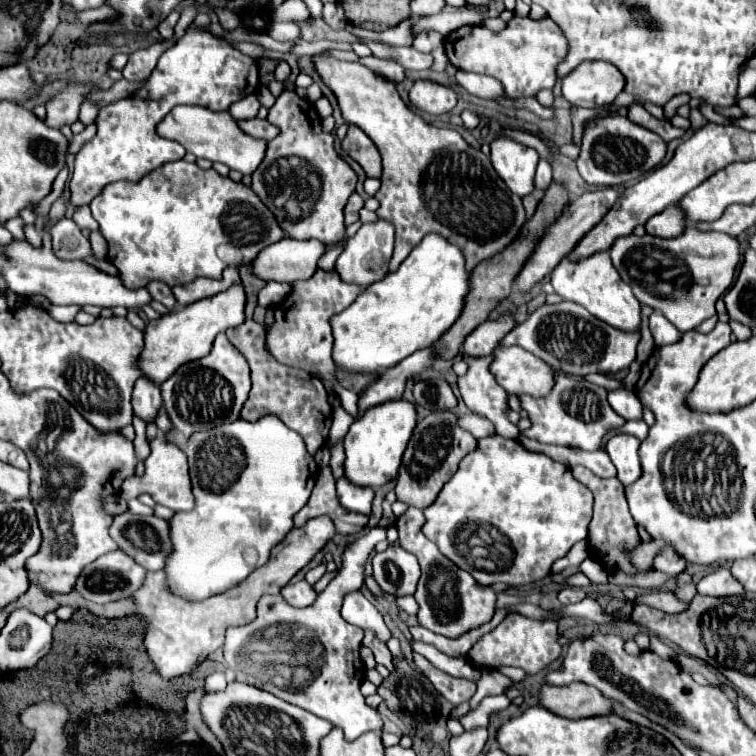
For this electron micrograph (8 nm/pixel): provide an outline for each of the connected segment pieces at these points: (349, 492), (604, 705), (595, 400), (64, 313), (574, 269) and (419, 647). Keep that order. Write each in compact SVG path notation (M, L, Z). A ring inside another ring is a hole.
M341 477L337 481L337 497L339 497L339 503L347 511L355 511L355 513L363 513L363 515L371 513L373 489L355 489L355 485L347 485L347 481L343 481L343 477Z
M571 683L565 687L543 685L539 691L539 705L565 719L583 719L609 713L613 701L601 697L591 685Z
M559 371L555 373L555 383L549 395L543 397L517 395L517 397L531 421L531 427L523 431L523 435L539 443L563 445L563 447L583 449L583 451L597 451L601 447L603 435L609 429L621 427L625 423L625 419L619 417L607 403L607 391L603 387Z
M51 305L47 311L49 311L49 315L51 315L53 319L57 319L57 321L73 321L73 317L75 317L81 309L73 309L73 307L55 307L55 305Z
M607 251L593 253L593 255L579 259L579 261L563 259L561 265L557 265L555 271L551 273L551 285L563 299L579 303L591 315L595 315L597 319L601 319L613 327L623 329L623 331L637 331L639 329L641 305L635 299L635 295L631 293L631 287L621 281L619 271L613 267Z
M411 641L411 647L415 653L427 657L437 669L453 675L453 677L463 677L463 679L469 679L469 681L479 681L481 677L481 671L475 669L469 659L455 659L455 657L449 657L445 653L441 653L439 649L435 649L433 645L427 645L427 643L421 643L421 641Z

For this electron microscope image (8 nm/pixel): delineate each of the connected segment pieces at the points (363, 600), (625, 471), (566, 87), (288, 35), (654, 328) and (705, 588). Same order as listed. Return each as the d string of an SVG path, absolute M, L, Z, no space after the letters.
M351 591L351 593L345 595L341 617L347 623L353 623L353 625L357 625L361 629L375 631L377 637L383 639L383 641L389 639L389 629L383 623L381 613L377 611L377 607L361 591Z
M615 435L609 439L609 443L605 445L615 469L617 469L617 479L623 485L631 485L633 481L639 479L639 449L641 441L633 435Z
M585 61L561 79L563 97L575 107L595 107L611 103L623 89L623 73L605 61Z
M271 22L268 34L277 41L289 41L299 37L299 27L295 23Z
M653 313L649 317L649 327L651 327L651 333L653 333L655 345L673 343L673 325L661 313Z
M721 567L709 575L705 575L697 583L697 593L701 595L713 595L713 597L729 597L729 595L741 595L743 585L733 579L731 571L727 567Z

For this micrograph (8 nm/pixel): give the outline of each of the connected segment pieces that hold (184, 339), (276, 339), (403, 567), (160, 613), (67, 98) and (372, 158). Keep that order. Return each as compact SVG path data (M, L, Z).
M233 285L231 289L217 293L215 297L207 297L205 301L199 301L187 309L175 309L157 321L149 321L149 325L143 331L143 349L137 357L137 367L141 375L153 381L155 385L161 385L183 363L205 357L211 351L211 343L217 337L217 333L227 331L245 321L243 307L245 291L241 285Z
M317 269L311 279L295 283L291 293L275 307L275 323L267 329L267 349L283 365L291 365L309 373L319 373L325 379L325 387L331 391L337 369L331 361L333 337L329 317L349 307L361 291L363 289L359 289L357 285L341 281L335 271Z
M389 547L373 557L373 577L387 595L413 595L419 575L421 571L415 555L403 551L401 547Z
M317 517L307 521L305 527L293 529L287 533L287 537L275 545L271 551L271 559L259 567L257 573L251 573L243 583L239 583L235 589L229 589L227 593L215 595L207 601L189 603L179 597L171 597L165 589L165 577L163 571L147 573L141 589L137 589L131 597L137 605L137 615L143 619L143 643L147 649L147 655L151 663L155 665L155 671L159 677L171 681L183 675L191 675L199 663L203 663L213 651L217 651L225 641L227 627L247 625L255 619L255 605L265 593L279 593L293 575L303 569L313 555L333 537L335 527L329 517Z
M75 85L65 89L63 93L57 95L57 99L47 103L47 117L45 117L45 125L59 129L63 125L73 125L79 113L79 105L85 93L95 91L93 85Z
M351 125L347 137L343 139L343 149L365 169L367 177L381 179L381 153L375 143L355 125Z

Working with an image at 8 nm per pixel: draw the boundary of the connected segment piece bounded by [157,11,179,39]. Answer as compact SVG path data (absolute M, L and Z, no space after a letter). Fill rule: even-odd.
M173 11L165 21L161 21L161 23L159 23L157 31L159 31L159 35L161 35L163 39L169 39L169 37L173 35L173 27L175 27L177 19L179 19L179 13L177 13L177 11Z

